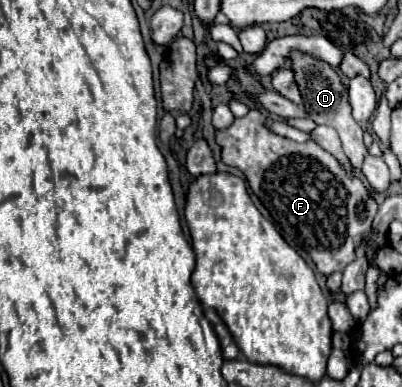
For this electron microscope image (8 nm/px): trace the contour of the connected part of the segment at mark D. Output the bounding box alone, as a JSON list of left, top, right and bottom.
[291,53,369,171]

